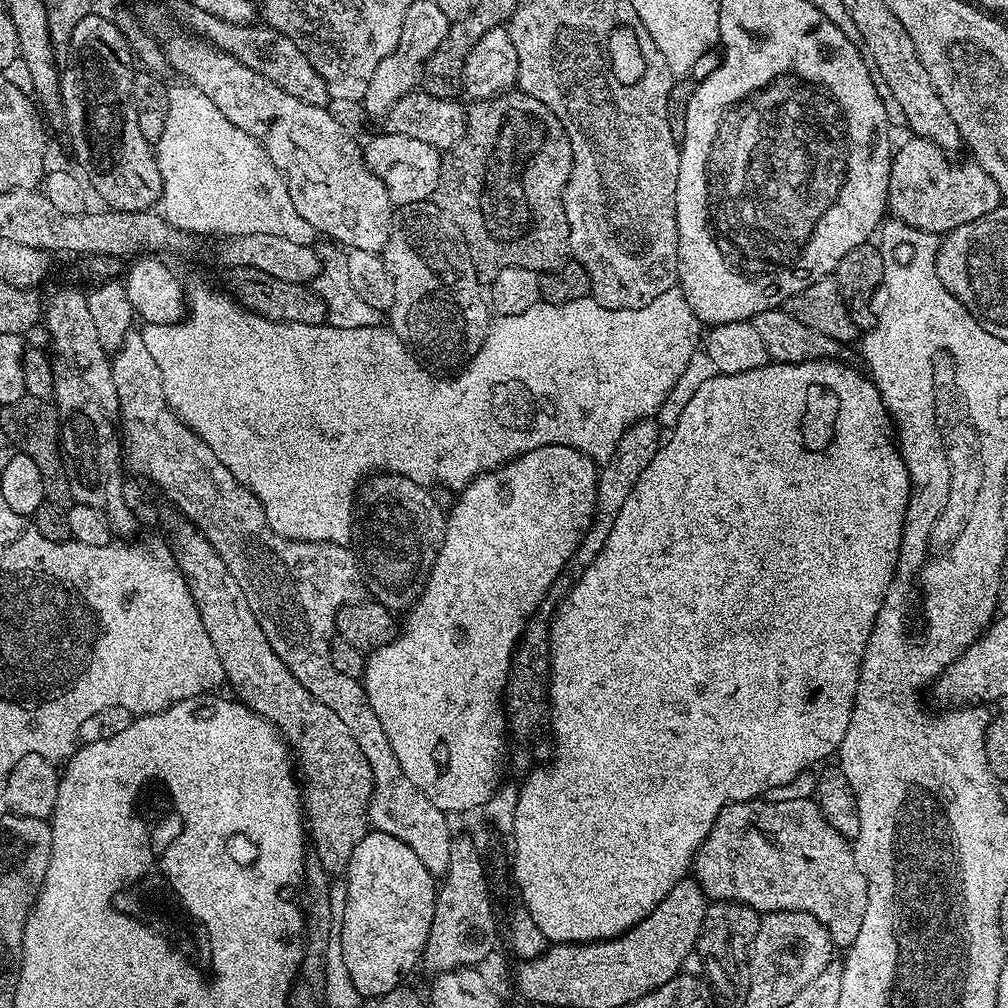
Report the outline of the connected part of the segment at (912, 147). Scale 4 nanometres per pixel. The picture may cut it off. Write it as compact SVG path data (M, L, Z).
M909 137L908 141L895 149L887 186L887 209L899 223L940 236L1000 207L1004 197L998 190L997 183L975 161L950 162L950 160L951 157L941 150L936 143L920 137Z

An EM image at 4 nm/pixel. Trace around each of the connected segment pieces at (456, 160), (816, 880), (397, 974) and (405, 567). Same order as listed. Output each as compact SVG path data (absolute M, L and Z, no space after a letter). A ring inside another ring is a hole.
M509 90L501 92L499 96L492 96L488 100L474 100L467 105L468 125L464 131L464 137L452 148L447 149L440 157L440 169L438 170L438 186L434 203L440 207L448 217L454 222L454 226L460 231L464 238L464 243L468 245L468 253L472 259L472 264L480 264L488 276L496 272L496 268L504 267L525 267L539 274L546 272L556 272L570 260L568 251L568 223L566 222L566 210L564 209L564 187L570 178L572 169L572 147L570 138L558 122L554 110L545 104L537 104L530 94L519 90Z
M765 798L755 800L743 800L737 804L727 804L718 814L710 834L702 842L699 851L696 852L694 861L694 878L700 884L709 901L730 900L735 904L749 904L760 914L776 911L809 912L811 916L818 918L832 935L832 943L837 949L847 950L852 947L854 938L858 938L858 930L862 930L862 918L866 918L866 898L868 897L868 877L864 876L856 861L856 849L850 843L849 837L838 834L830 822L826 822L823 812L815 799L796 800L788 802L772 802Z
M370 830L354 846L354 854L346 873L348 897L344 916L338 920L338 947L347 973L361 997L381 998L405 983L407 976L421 963L424 947L430 938L430 926L434 922L438 880L422 866L422 861L406 842L390 838L390 834Z
M373 474L365 479L356 494L358 535L354 544L364 573L366 592L371 599L386 606L393 614L404 614L414 607L416 599L424 592L444 541L444 531L448 525L446 512L445 509L440 509L439 502L428 492L431 491L425 485L405 476Z

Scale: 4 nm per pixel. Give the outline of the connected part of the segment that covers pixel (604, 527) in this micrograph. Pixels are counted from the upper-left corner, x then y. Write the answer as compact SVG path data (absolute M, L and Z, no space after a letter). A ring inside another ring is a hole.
M648 418L633 423L619 439L611 458L601 465L596 477L596 512L592 516L592 524L588 528L588 533L582 538L578 550L574 550L574 554L568 559L558 578L554 578L546 597L549 605L561 604L571 594L572 587L578 582L578 578L582 578L582 574L594 562L594 558L602 554L602 546L606 546L606 538L610 538L610 529L613 528L614 521L622 511L630 490L634 490L634 482L638 482L638 478L643 470L646 470L650 459L654 458L654 454L662 443L662 436L659 436L657 428L652 423L654 422Z

